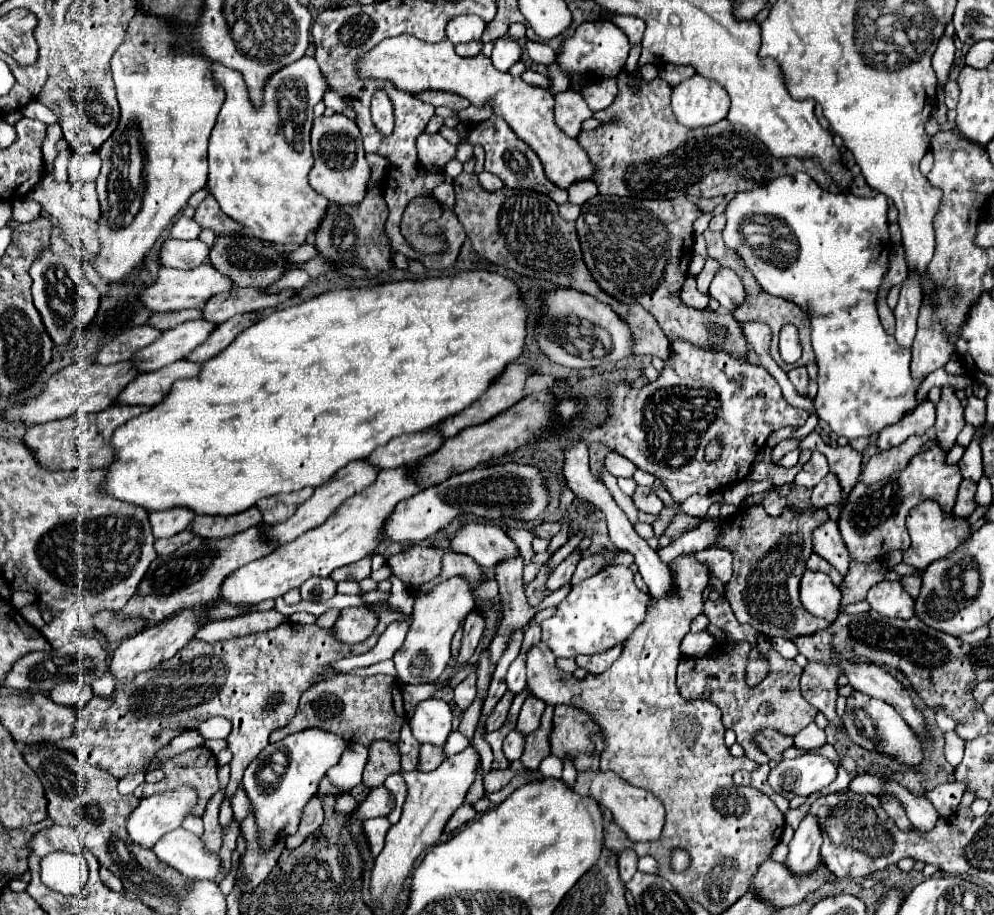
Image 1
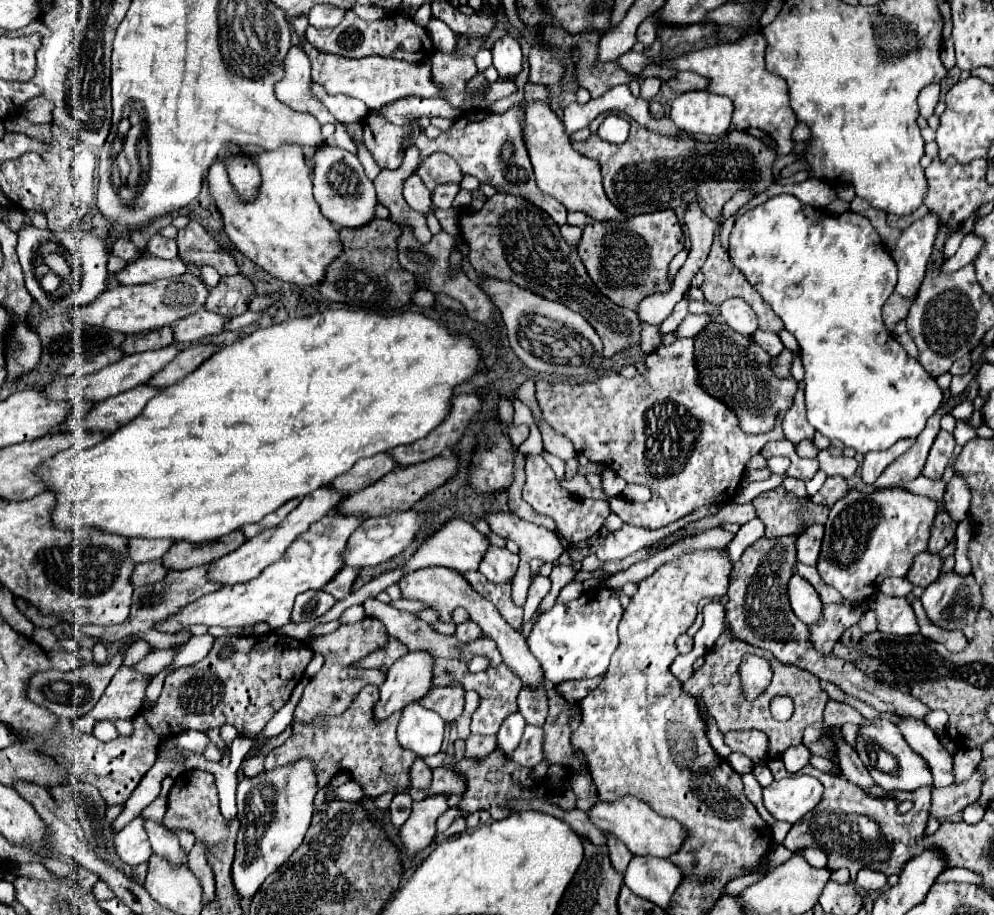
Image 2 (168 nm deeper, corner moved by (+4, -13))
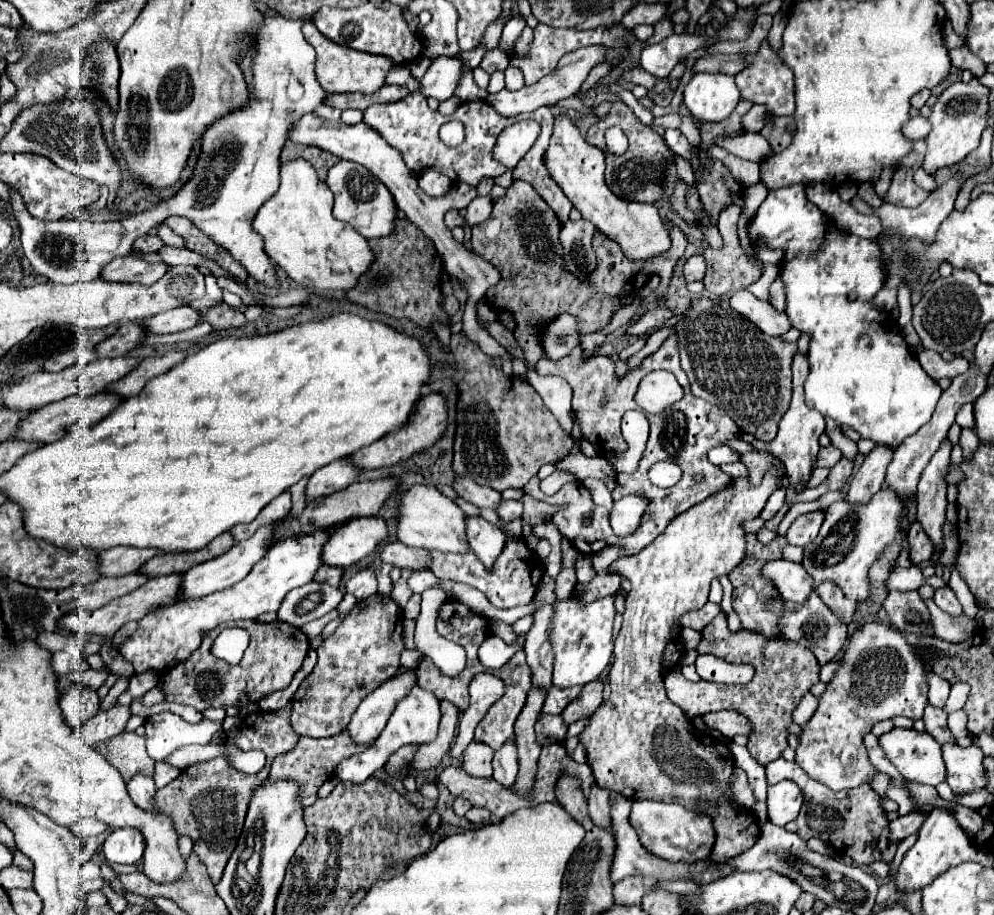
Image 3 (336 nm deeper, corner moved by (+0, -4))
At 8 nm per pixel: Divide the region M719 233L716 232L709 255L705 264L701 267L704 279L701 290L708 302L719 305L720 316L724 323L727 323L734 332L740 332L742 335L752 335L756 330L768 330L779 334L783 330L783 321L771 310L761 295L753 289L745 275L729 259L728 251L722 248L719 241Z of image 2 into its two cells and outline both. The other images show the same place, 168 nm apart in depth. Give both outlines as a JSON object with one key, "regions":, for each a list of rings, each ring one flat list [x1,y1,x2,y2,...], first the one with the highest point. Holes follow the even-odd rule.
{"regions":[[[716,232,711,249,709,250,709,255,707,255,706,262,701,267,704,279,703,284,700,287,705,299,708,302,720,305,729,298,740,297,742,300,745,300,745,302,747,302,750,308,755,312,758,318,758,329,761,329,762,331,768,330,769,332,779,334,779,332,784,328,783,321,781,321,779,316,777,316,777,314,771,310,770,306,763,301,761,295,753,289,753,286,751,286,749,281,745,279,745,275,743,275,733,262,731,262,728,251,727,249,722,248,718,236,719,233]],[[740,297,729,298,719,305,720,316,734,332,752,335,758,330,758,318,749,304]]]}

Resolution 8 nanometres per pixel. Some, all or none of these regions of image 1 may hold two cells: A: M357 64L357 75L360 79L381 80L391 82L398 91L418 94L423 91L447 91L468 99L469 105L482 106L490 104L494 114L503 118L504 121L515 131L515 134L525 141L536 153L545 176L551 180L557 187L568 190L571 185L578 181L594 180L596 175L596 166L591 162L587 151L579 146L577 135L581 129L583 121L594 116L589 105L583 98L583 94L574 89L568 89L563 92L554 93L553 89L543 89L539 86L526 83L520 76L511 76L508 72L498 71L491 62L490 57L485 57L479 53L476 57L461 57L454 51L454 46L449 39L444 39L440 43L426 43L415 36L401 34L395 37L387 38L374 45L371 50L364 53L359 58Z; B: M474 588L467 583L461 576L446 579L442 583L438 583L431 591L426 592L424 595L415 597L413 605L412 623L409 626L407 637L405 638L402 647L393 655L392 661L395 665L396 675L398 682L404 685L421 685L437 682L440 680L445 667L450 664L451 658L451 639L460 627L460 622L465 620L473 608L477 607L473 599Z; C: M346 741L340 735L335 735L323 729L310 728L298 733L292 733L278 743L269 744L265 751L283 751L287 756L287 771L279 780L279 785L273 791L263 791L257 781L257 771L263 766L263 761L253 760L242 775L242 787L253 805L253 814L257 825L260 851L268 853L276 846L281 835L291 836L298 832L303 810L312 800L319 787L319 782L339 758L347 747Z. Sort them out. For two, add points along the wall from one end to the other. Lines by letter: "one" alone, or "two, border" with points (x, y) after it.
A: two, border (555, 93), (553, 95), (553, 114), (556, 124), (567, 134), (575, 138)
B: one
C: one

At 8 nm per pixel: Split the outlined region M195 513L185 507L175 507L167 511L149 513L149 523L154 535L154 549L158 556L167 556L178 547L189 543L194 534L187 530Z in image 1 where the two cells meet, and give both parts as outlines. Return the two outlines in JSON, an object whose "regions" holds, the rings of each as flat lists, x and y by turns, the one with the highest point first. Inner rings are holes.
{"regions":[[[185,507,149,513,149,523,154,539,167,538,187,530,187,526,192,524,194,517,195,513]],[[190,530,177,532,167,538,156,539,154,542,154,549,158,556,167,556,175,552,178,547,182,547,185,543,189,543,193,539,194,534]]]}

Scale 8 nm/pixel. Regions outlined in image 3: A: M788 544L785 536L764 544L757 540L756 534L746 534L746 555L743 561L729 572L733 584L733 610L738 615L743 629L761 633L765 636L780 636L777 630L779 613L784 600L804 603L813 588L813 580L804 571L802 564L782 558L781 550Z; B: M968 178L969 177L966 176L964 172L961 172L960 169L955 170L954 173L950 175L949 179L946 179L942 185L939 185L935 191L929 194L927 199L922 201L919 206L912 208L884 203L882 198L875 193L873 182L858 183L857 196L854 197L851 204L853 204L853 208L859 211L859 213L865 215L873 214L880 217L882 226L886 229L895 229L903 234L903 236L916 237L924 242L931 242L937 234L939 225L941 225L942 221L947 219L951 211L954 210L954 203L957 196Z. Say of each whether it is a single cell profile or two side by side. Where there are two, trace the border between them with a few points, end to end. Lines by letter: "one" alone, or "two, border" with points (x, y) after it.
A: two, border (781, 558), (769, 560), (760, 569), (760, 575), (772, 585), (783, 600)
B: two, border (857, 196), (864, 199), (872, 207), (878, 207), (883, 201)

